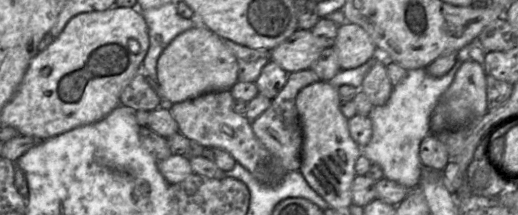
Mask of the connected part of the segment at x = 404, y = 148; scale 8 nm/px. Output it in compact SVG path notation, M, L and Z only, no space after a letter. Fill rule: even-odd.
M477 38L458 51L458 61L442 77L430 76L425 68L407 70L405 78L393 86L390 98L381 106L374 106L368 117L372 122L372 137L369 143L361 147L361 155L371 164L381 167L385 179L395 181L407 189L415 189L423 172L419 148L421 141L432 134L430 115L440 96L453 82L462 63L473 60L484 66L486 51L478 44Z

